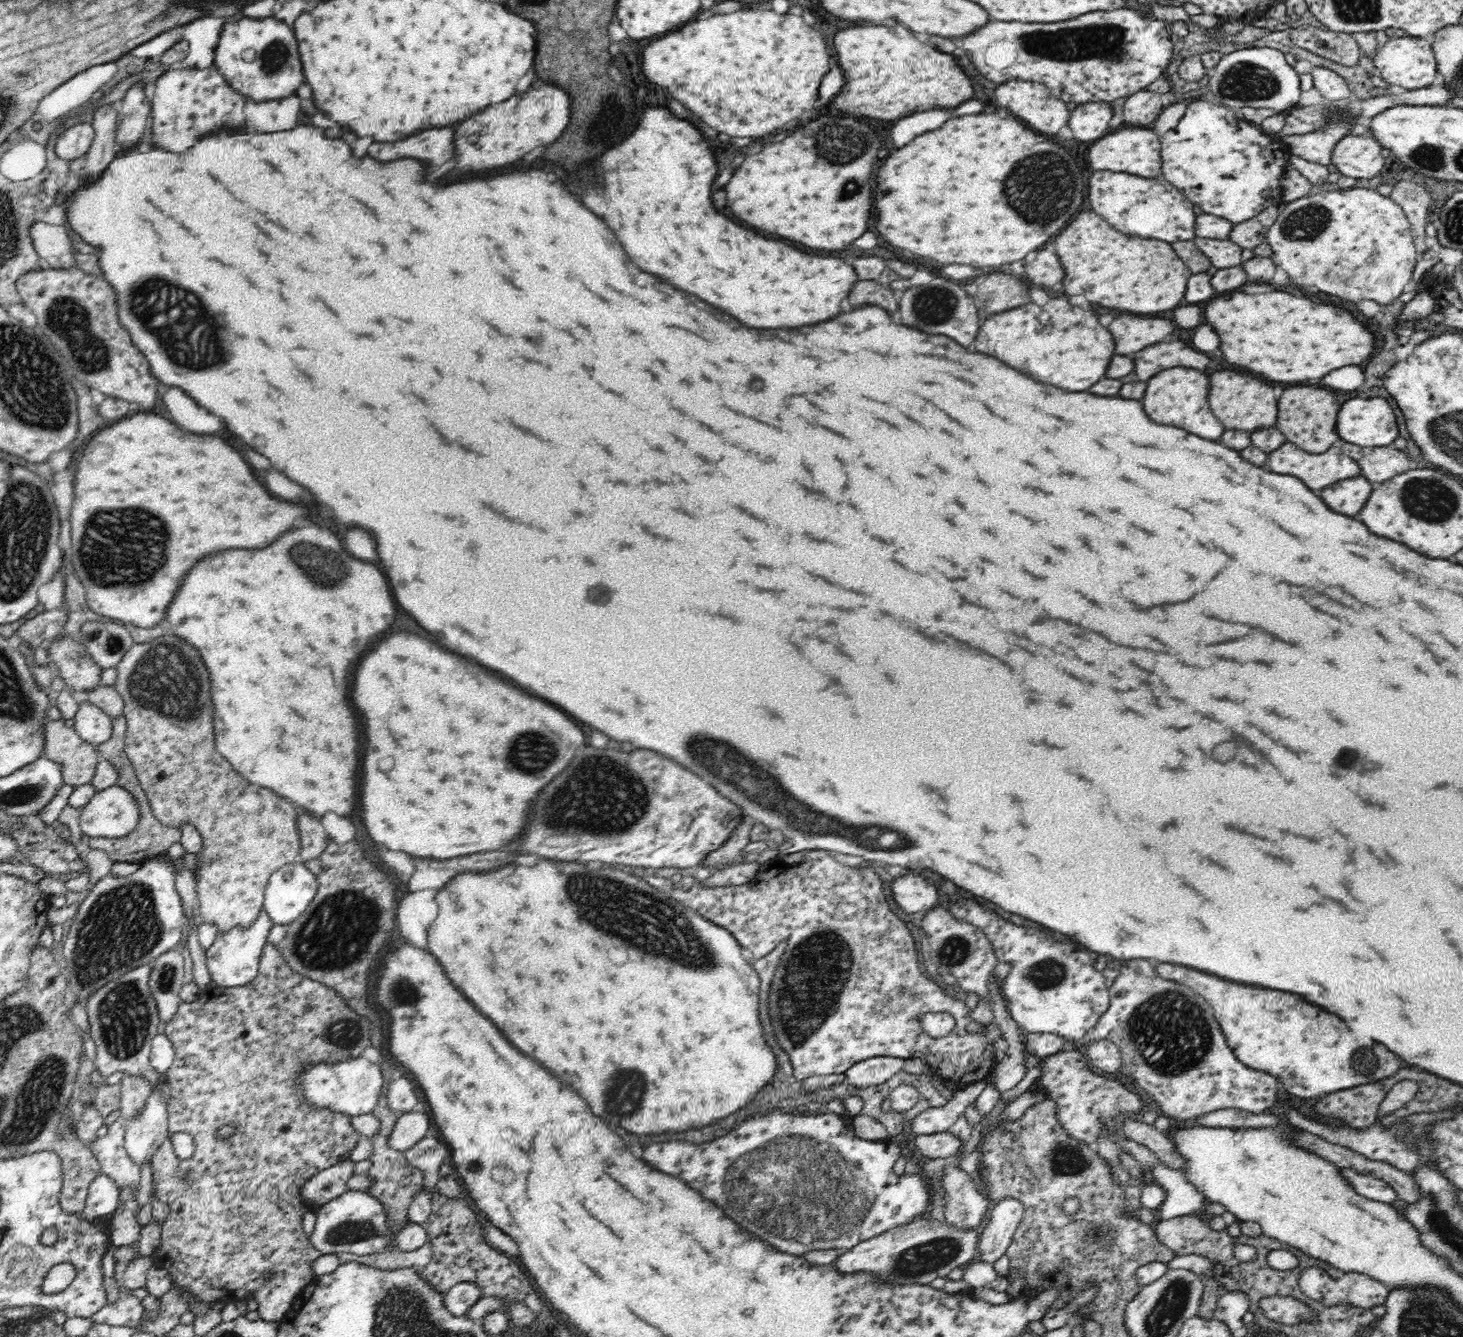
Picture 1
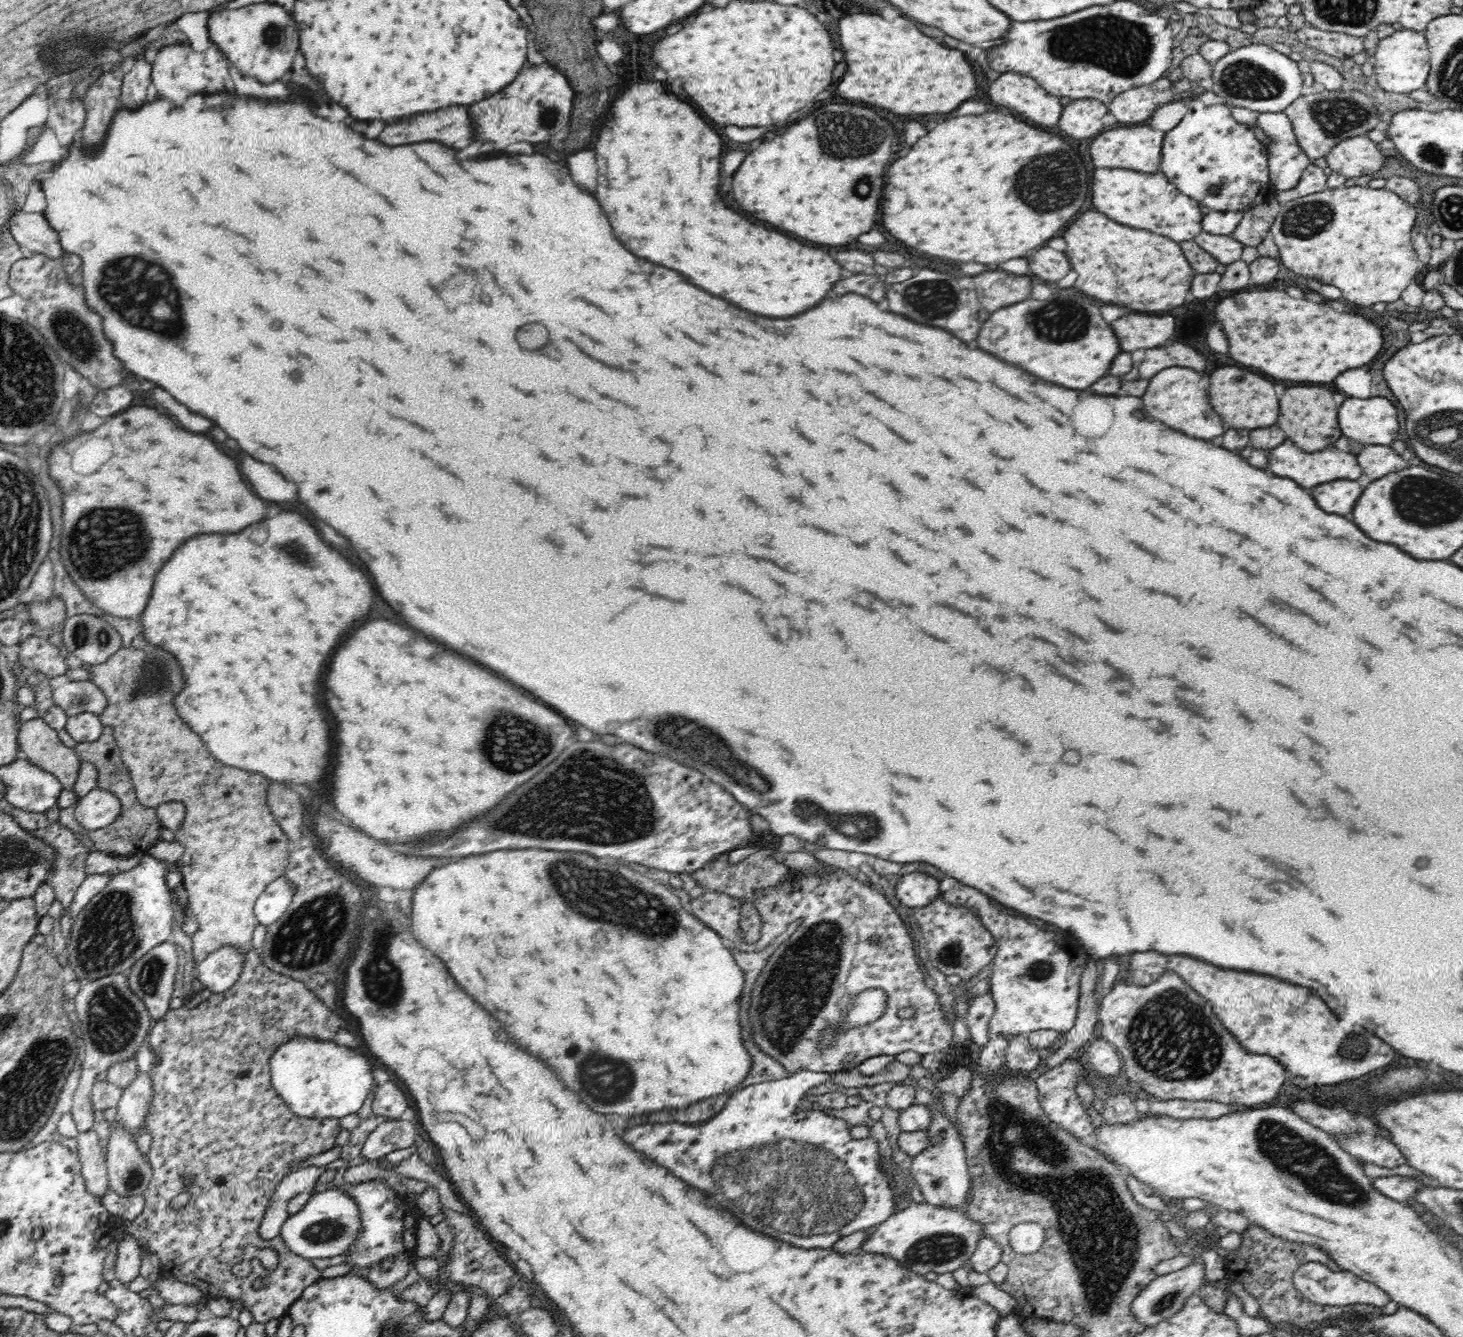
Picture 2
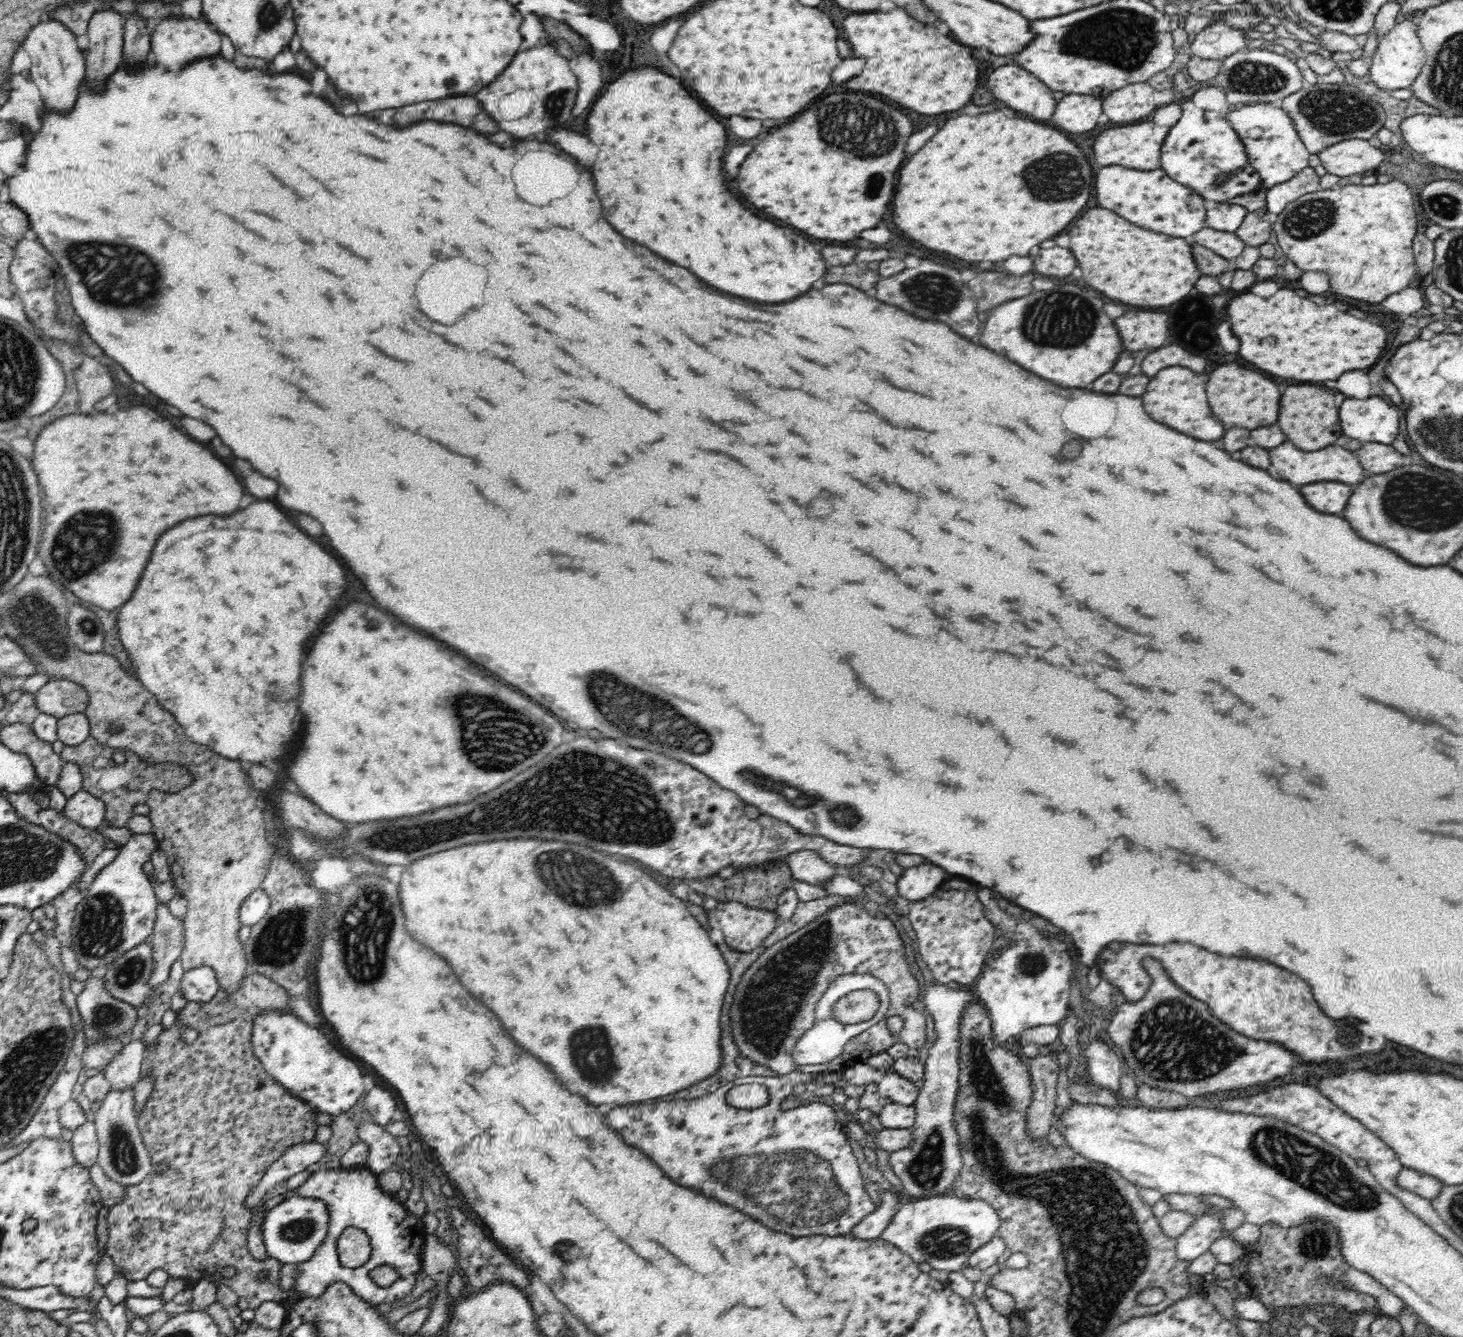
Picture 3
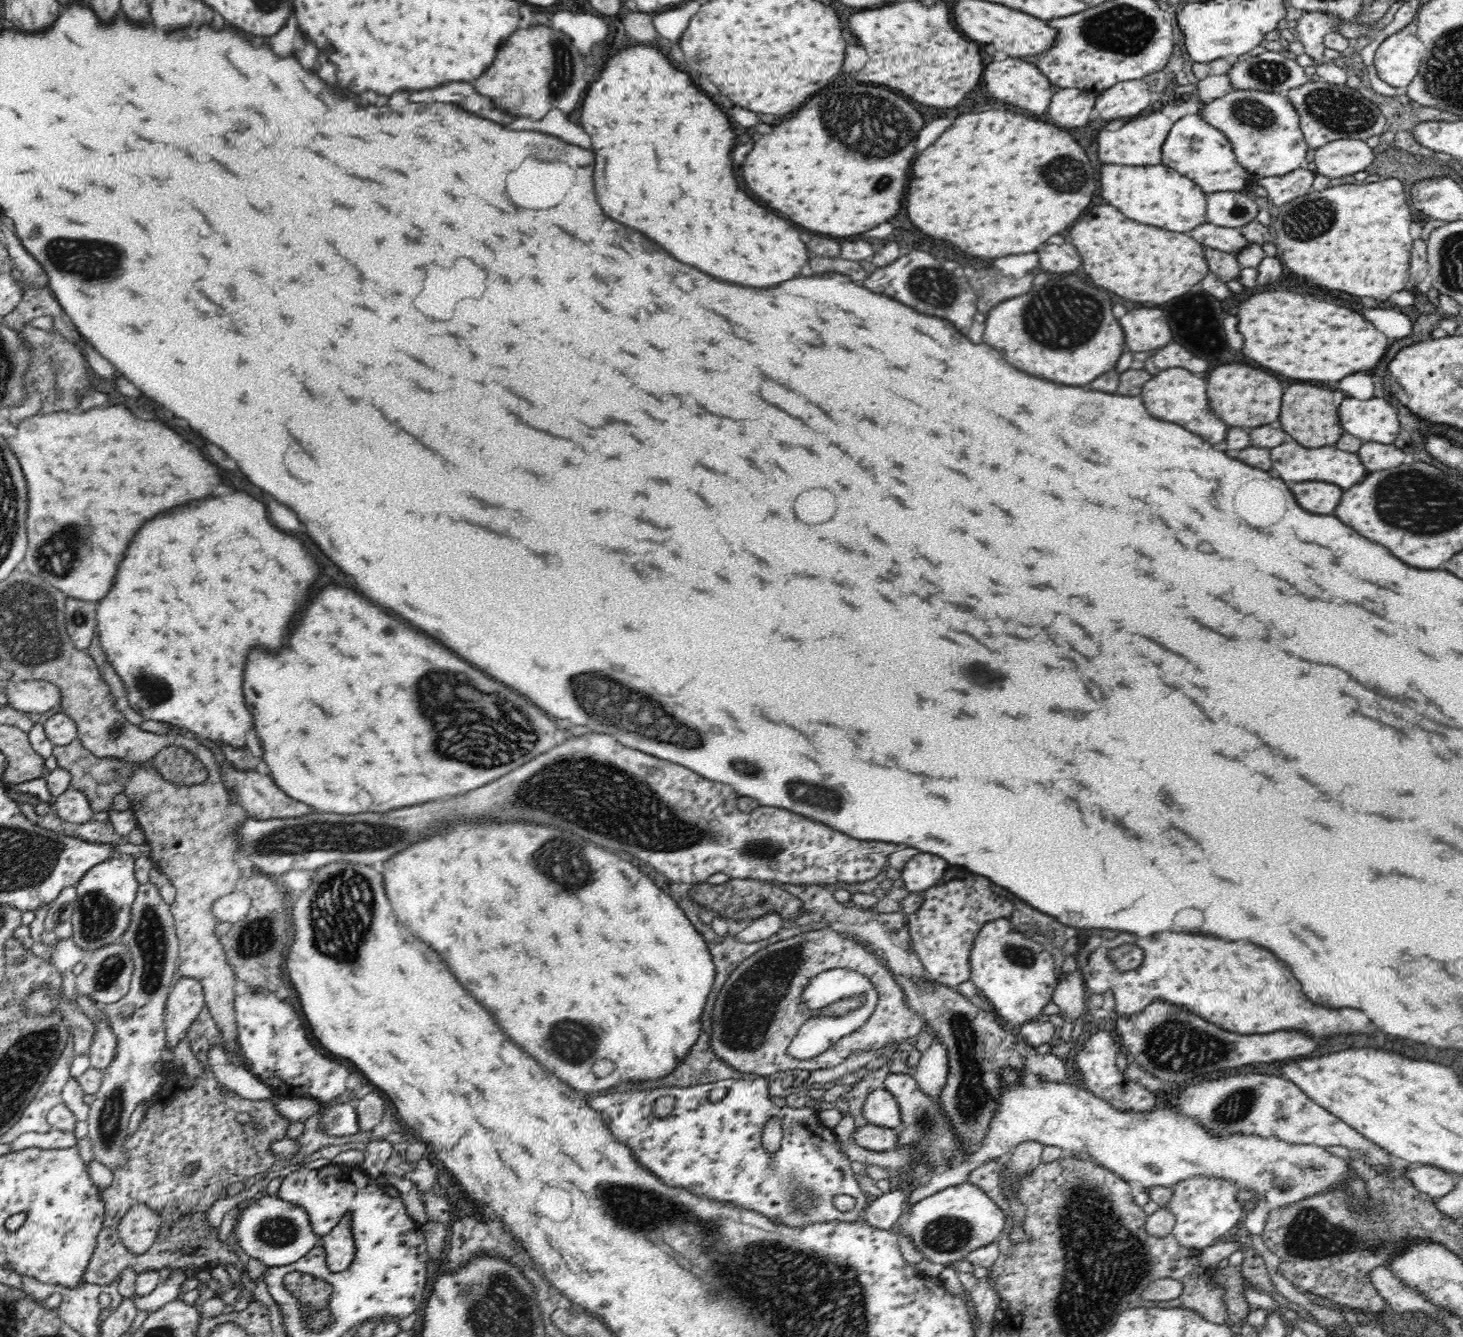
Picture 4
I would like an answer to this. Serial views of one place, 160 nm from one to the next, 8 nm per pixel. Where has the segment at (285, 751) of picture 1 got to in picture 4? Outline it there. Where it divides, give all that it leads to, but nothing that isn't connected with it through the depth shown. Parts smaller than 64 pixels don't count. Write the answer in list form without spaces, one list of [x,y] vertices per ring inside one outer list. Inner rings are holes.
[[[232,492],[232,494],[224,494],[224,496],[212,496],[206,500],[192,500],[188,504],[190,506],[180,506],[172,512],[164,512],[160,516],[150,518],[148,522],[144,522],[144,528],[140,528],[136,532],[134,540],[130,542],[130,546],[124,554],[124,560],[118,566],[118,574],[116,574],[116,580],[114,580],[110,592],[98,602],[96,637],[100,638],[98,645],[102,647],[112,670],[126,687],[128,705],[142,716],[142,720],[174,725],[176,728],[182,728],[200,738],[214,742],[219,740],[219,742],[225,742],[234,748],[242,748],[246,745],[244,736],[252,728],[252,714],[244,706],[244,696],[242,696],[242,676],[244,676],[242,670],[244,670],[246,654],[256,644],[266,650],[276,650],[282,646],[284,630],[288,630],[288,626],[294,622],[300,608],[304,608],[304,604],[308,602],[308,596],[316,588],[320,564],[316,562],[314,556],[308,554],[308,550],[304,548],[304,544],[300,540],[296,540],[294,536],[282,534],[278,528],[274,528],[268,520],[266,506],[248,494]],[[244,558],[250,560],[250,564],[254,564],[254,566],[244,566]]]

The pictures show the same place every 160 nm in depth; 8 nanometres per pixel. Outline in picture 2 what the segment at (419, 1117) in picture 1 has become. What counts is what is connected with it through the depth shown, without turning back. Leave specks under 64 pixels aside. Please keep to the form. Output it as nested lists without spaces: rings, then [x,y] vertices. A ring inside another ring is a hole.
[[[390,1119],[382,1120],[379,1125],[368,1134],[360,1157],[362,1160],[379,1160],[384,1154],[394,1150],[414,1147],[416,1142],[415,1119]]]

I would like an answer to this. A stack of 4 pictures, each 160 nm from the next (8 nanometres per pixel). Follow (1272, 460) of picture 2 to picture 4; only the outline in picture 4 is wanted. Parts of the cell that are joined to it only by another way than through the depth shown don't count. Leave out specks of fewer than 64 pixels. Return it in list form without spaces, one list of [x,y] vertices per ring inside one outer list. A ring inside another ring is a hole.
[[[1286,442],[1270,450],[1272,456],[1272,468],[1278,472],[1282,480],[1292,480],[1292,482],[1306,482],[1306,480],[1320,480],[1320,482],[1330,482],[1340,488],[1350,488],[1356,482],[1360,482],[1366,476],[1366,468],[1362,466],[1360,458],[1350,452],[1342,452],[1336,446],[1326,446],[1326,448],[1304,448],[1298,442]]]

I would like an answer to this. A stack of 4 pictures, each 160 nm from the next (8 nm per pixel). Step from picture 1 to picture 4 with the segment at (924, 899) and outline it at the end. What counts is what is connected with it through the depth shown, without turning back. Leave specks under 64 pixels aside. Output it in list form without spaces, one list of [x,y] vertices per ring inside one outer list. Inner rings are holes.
[[[920,852],[905,863],[901,879],[910,892],[921,894],[949,873],[948,868],[948,862],[940,856]]]

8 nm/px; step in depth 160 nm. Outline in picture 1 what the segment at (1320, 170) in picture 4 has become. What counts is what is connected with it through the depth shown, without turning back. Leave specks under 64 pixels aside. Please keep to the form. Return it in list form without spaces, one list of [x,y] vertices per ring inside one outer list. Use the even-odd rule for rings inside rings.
[[[1348,135],[1334,147],[1331,163],[1344,176],[1372,178],[1384,164],[1381,148],[1373,136]]]

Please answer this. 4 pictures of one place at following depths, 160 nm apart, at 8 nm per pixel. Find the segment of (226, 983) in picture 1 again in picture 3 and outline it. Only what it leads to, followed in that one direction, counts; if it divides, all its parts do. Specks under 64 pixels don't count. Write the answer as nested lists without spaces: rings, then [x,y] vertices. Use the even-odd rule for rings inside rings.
[[[206,966],[185,971],[179,980],[178,991],[186,1003],[207,1003],[219,991],[216,973]]]

